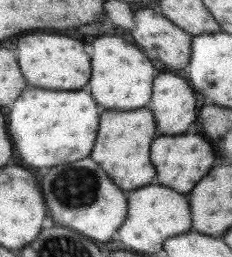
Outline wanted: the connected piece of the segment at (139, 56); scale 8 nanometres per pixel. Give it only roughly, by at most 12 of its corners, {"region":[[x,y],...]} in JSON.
{"region":[[120,36],[92,42],[84,92],[102,108],[148,104],[158,70]]}

